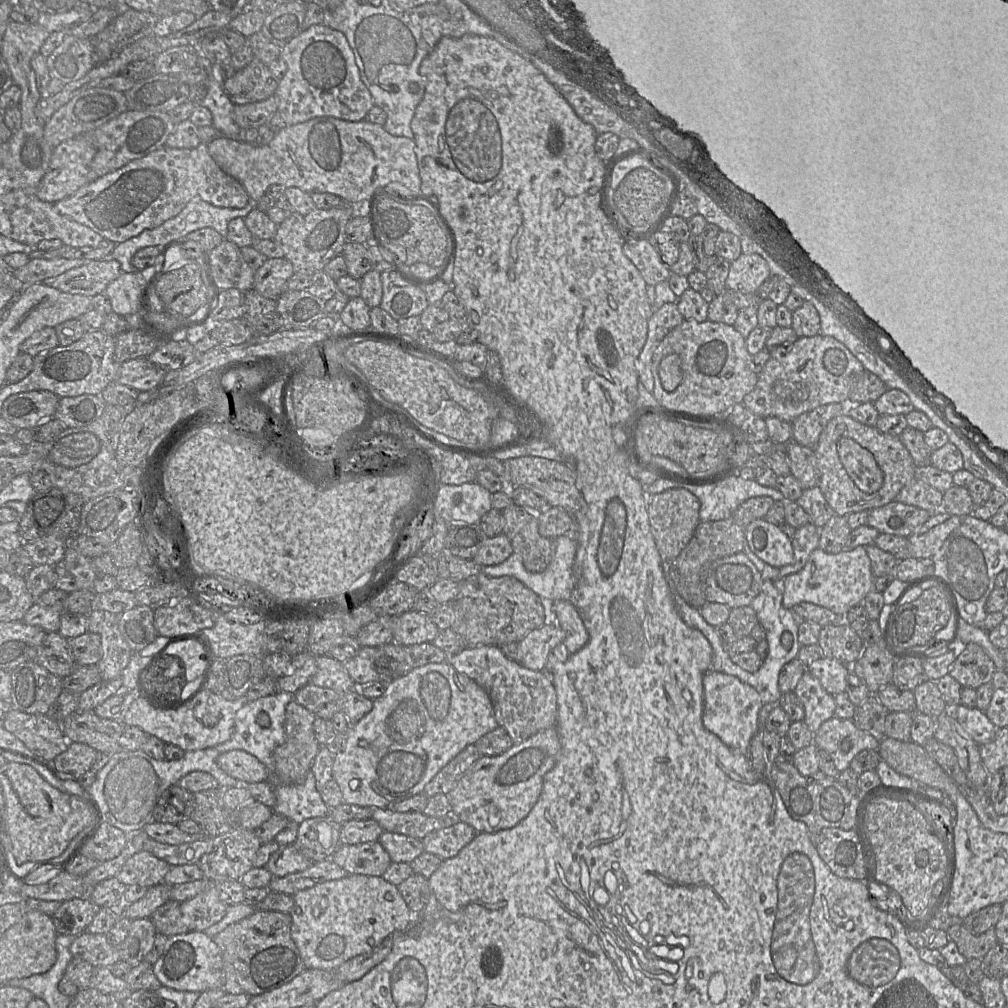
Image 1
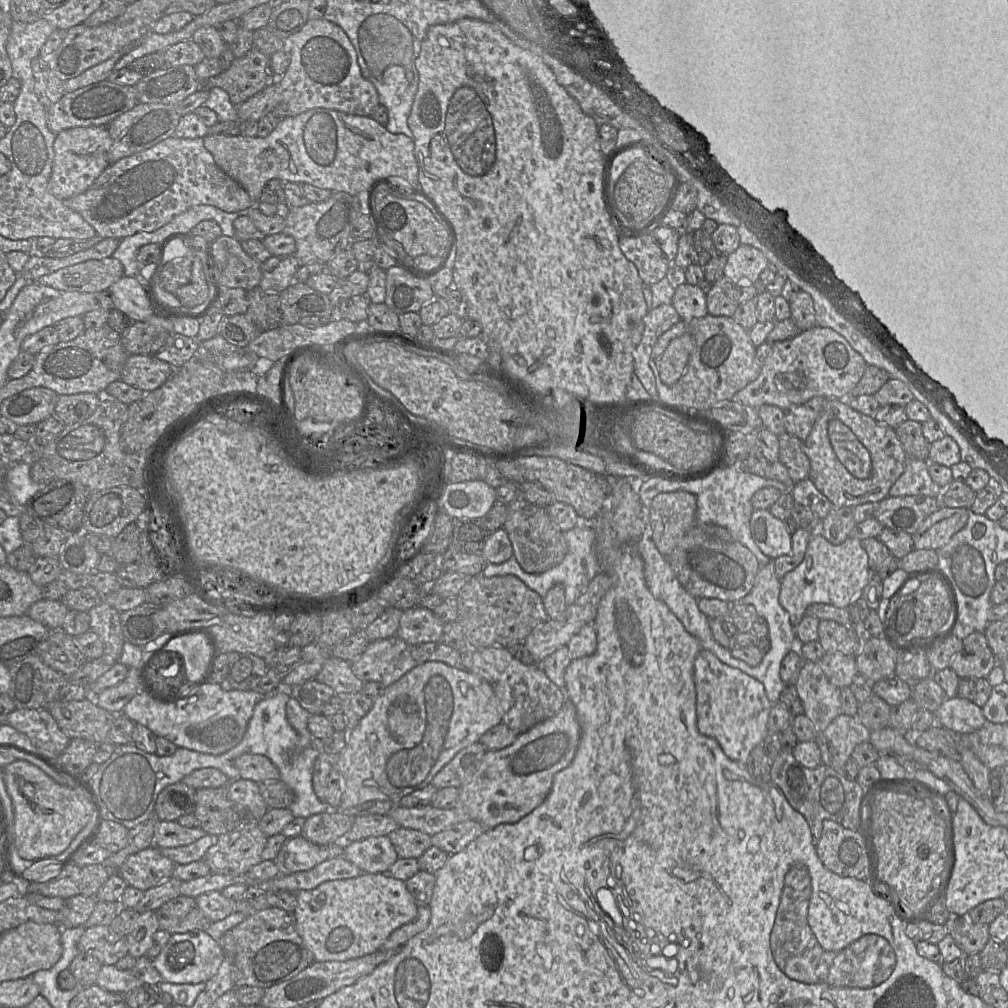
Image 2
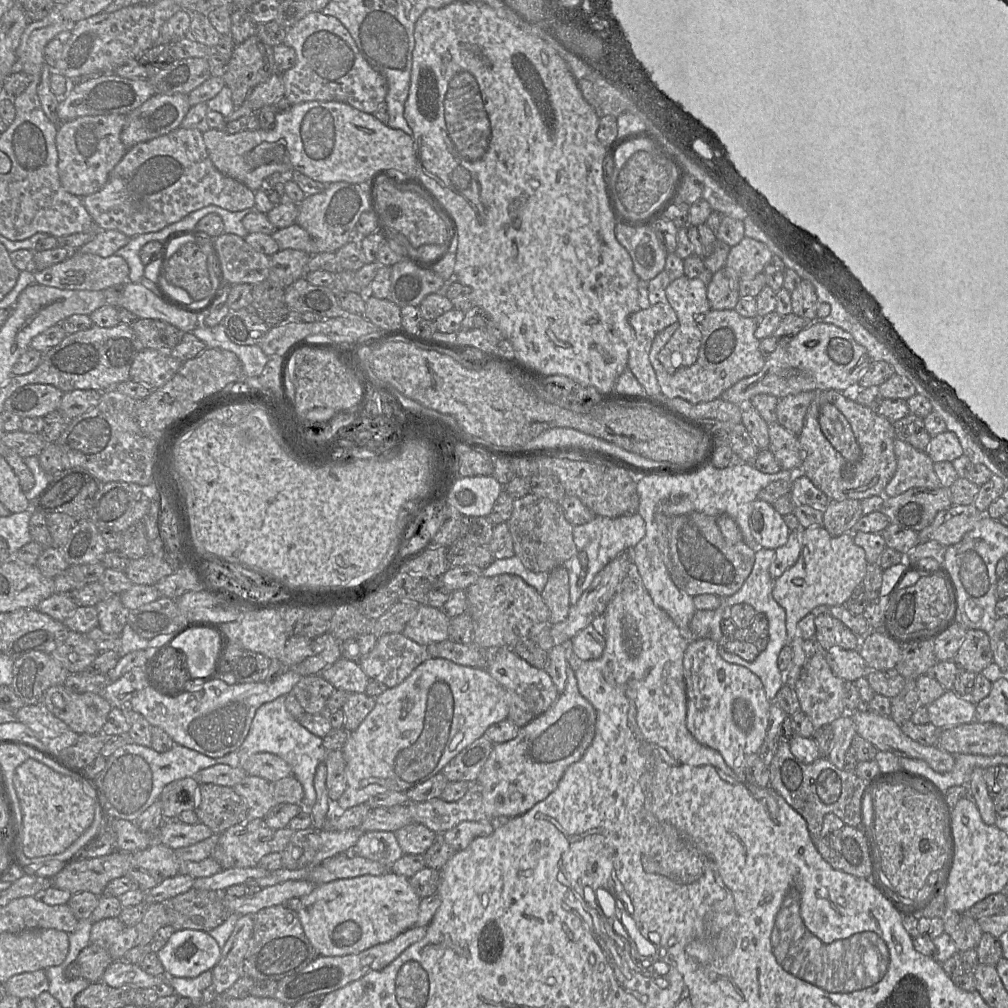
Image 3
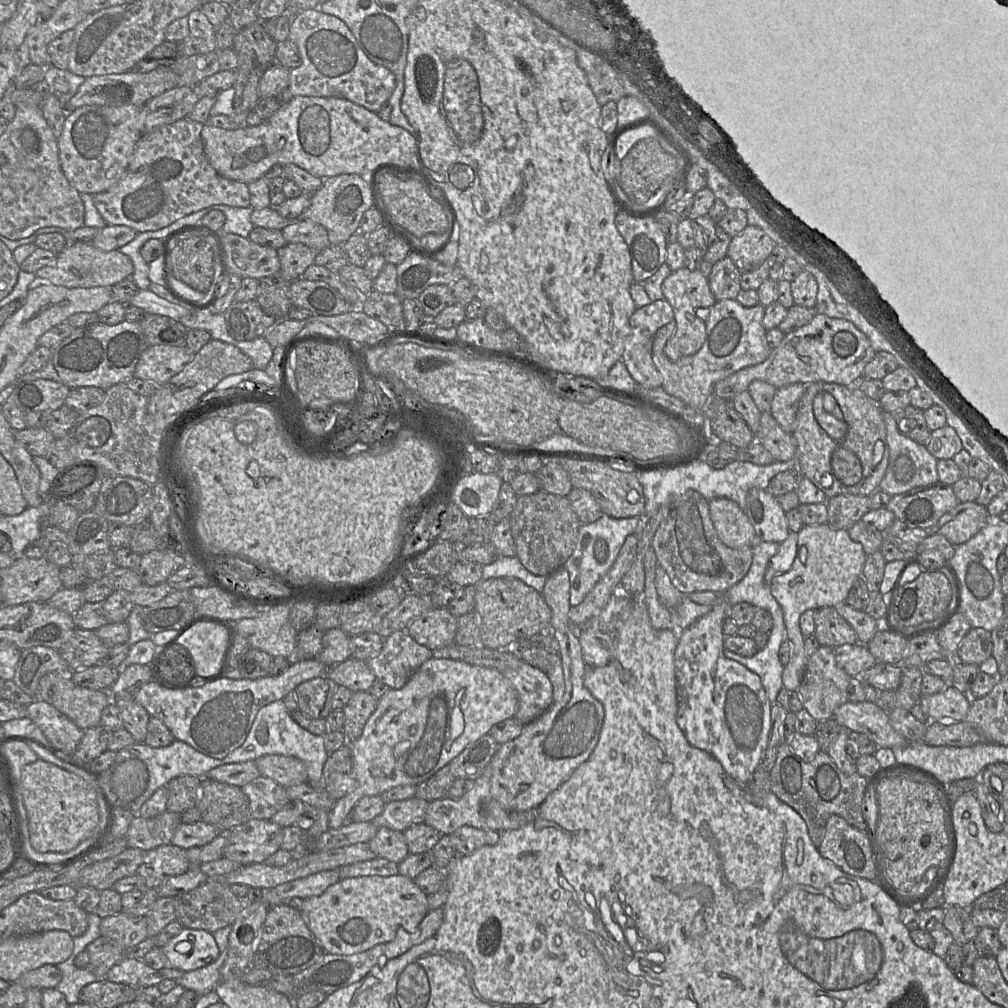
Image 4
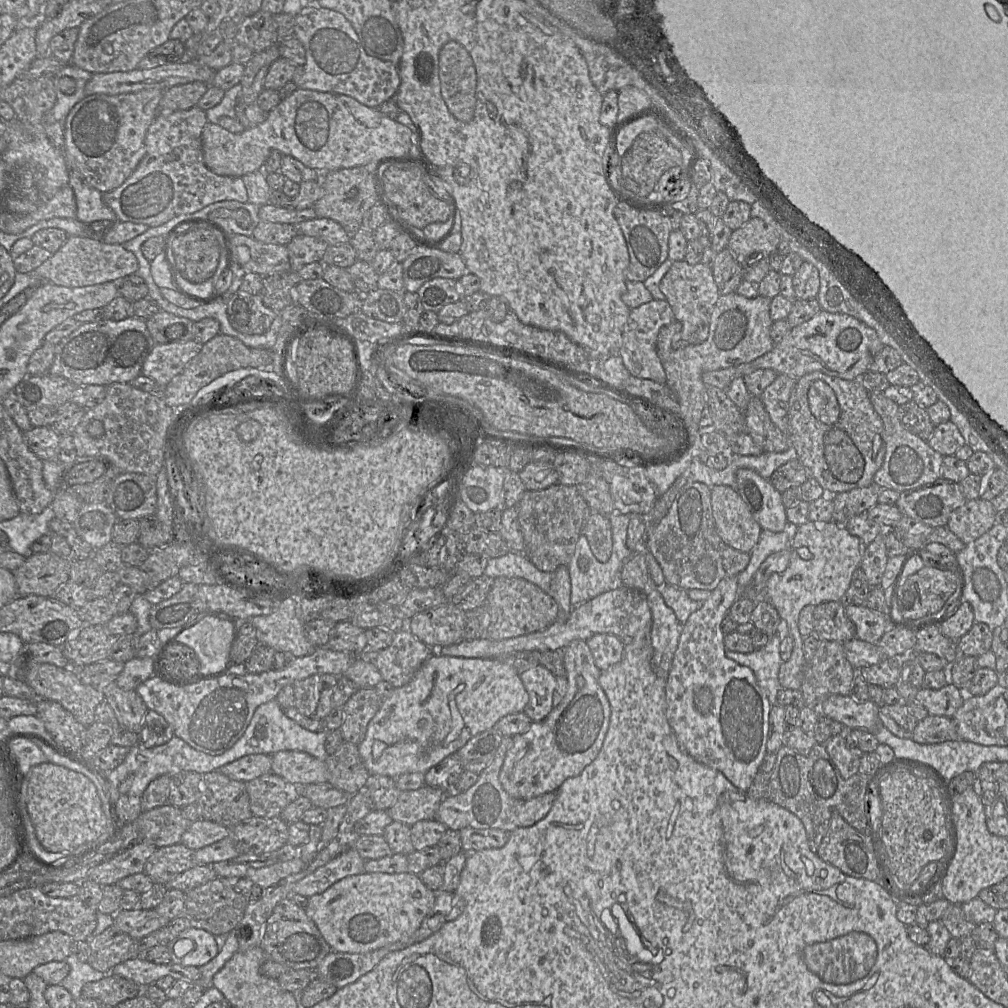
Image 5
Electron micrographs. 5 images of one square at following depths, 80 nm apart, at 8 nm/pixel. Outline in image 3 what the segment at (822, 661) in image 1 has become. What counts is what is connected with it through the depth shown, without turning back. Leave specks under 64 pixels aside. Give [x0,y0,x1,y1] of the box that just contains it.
[824,647,869,682]

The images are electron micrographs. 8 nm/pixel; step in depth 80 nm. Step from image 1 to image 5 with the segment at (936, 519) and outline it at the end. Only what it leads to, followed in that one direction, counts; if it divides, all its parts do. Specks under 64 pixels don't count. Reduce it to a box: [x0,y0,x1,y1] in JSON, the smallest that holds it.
[946,498,999,545]

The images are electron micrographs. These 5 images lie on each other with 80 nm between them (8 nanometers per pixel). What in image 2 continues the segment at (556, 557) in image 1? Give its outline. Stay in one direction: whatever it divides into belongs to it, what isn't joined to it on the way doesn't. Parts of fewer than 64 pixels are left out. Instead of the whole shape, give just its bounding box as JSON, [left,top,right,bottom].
[481,523,600,606]

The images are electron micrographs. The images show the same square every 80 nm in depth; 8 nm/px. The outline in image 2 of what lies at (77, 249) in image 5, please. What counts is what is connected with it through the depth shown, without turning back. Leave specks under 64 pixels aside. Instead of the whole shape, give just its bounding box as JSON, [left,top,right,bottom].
[36,256,124,293]

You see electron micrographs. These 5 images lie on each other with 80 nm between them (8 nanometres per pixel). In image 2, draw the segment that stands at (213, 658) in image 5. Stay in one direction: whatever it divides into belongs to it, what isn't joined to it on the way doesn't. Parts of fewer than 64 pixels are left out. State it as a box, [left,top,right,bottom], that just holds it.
[166,634,210,682]

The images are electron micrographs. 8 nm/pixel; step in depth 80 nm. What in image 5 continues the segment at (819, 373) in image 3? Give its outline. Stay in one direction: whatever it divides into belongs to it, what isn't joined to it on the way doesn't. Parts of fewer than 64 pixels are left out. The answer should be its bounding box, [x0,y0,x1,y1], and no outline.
[702,310,883,391]

